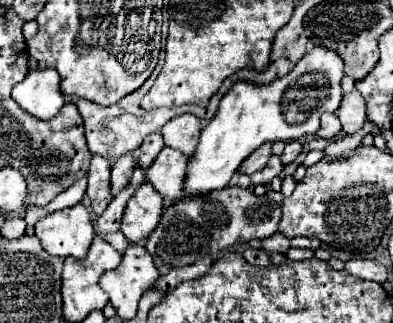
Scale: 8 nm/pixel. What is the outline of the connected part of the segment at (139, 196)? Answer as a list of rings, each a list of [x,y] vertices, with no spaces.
[[[146,181],[128,201],[124,209],[120,231],[130,243],[138,243],[156,229],[160,215],[162,215],[162,197]]]

